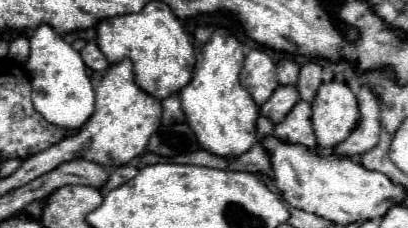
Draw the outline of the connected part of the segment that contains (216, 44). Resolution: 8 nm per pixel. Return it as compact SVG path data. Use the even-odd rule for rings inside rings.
M197 25L193 37L197 63L191 81L179 91L187 125L197 135L199 145L209 153L221 157L237 157L259 141L255 127L259 115L257 103L239 83L239 73L245 59L243 43L227 27L219 25Z

